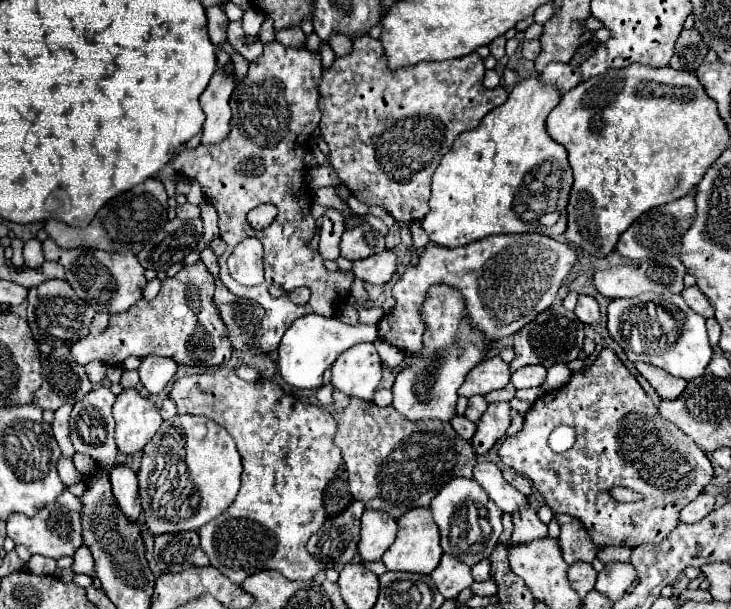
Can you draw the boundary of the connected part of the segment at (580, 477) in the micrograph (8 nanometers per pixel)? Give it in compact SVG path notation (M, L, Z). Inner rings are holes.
M604 348L588 370L574 372L568 384L542 394L524 416L522 430L502 442L498 456L504 466L514 468L532 480L552 512L564 512L578 518L600 548L660 542L672 528L676 528L680 510L704 490L714 474L706 454L680 428L676 428L672 422L666 422L658 414L658 408L652 404L650 396L610 348ZM560 424L576 430L576 442L570 450L556 454L548 446L548 436ZM614 486L632 488L634 492L642 494L642 498L638 502L616 502L610 494Z

